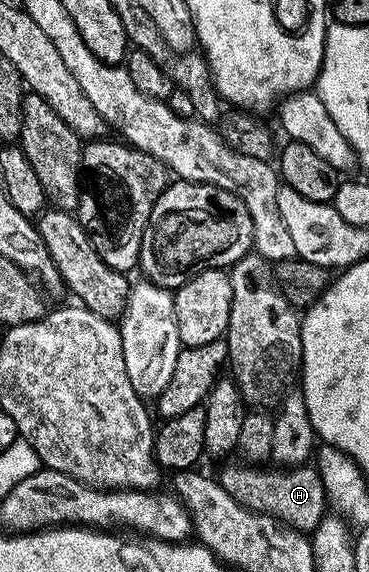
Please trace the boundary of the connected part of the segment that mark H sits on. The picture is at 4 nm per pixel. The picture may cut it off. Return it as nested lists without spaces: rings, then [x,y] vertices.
[[[237,461],[233,467],[225,469],[218,475],[218,482],[230,497],[240,506],[248,508],[255,515],[268,515],[292,527],[296,531],[313,533],[316,531],[329,512],[328,495],[323,487],[323,481],[315,466],[305,465],[287,469],[271,469],[266,471],[263,466],[245,465]]]

